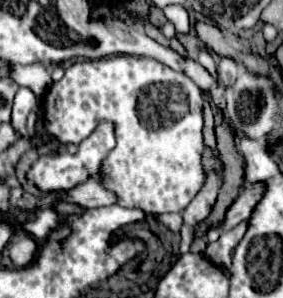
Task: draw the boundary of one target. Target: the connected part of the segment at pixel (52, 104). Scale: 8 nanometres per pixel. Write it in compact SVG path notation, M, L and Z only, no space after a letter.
M115 55L97 61L77 61L65 69L61 81L53 83L41 101L45 129L63 145L81 143L101 121L115 123L117 145L103 163L103 187L117 193L121 207L137 207L147 213L181 213L203 187L203 95L183 73L177 73L151 57Z

